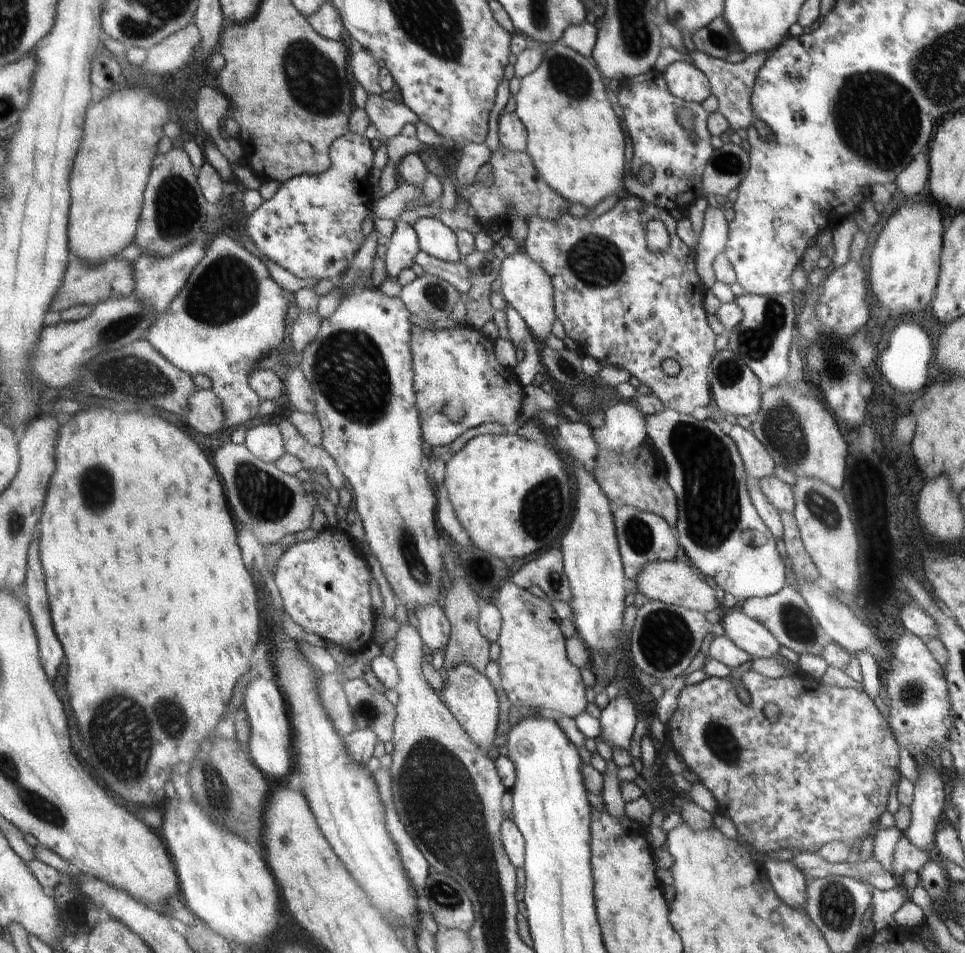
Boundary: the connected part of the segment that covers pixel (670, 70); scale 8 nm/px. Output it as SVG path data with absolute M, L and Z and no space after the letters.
M686 61L672 62L662 73L672 95L701 104L710 98L710 78Z

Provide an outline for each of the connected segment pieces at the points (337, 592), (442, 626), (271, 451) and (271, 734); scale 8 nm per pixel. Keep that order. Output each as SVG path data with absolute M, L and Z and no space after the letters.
M328 527L310 541L290 545L276 563L274 580L280 593L281 608L285 611L286 617L292 619L302 630L307 633L312 632L327 643L336 644L351 654L372 640L374 614L368 594L370 570L366 568L364 558L360 556L358 548L354 546L354 542L348 538L348 533L345 531Z
M441 605L424 606L415 612L418 619L418 632L423 643L430 648L432 654L437 650L445 650L450 642L451 626Z
M254 422L248 425L244 445L266 464L275 464L286 453L282 433L273 424Z
M256 678L246 686L243 706L251 721L251 739L246 745L252 760L268 772L268 776L282 780L290 774L290 724L284 708L284 698L278 688L264 678Z

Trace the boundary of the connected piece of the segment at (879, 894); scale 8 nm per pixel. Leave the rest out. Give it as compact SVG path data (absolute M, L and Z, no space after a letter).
M904 885L894 887L890 890L871 889L873 912L871 920L875 930L884 930L884 928L894 928L898 926L894 920L894 912L908 902L910 892L904 888Z

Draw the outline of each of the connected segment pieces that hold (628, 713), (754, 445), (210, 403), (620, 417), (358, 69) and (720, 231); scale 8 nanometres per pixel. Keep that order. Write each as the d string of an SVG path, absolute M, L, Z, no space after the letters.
M620 696L610 700L601 710L599 722L602 734L599 738L606 741L610 748L628 750L634 727L638 724L639 709L630 698Z
M735 424L728 436L731 436L739 446L739 453L743 458L748 476L756 480L772 476L775 468L774 460L751 430Z
M198 388L190 398L190 414L187 421L204 434L218 434L226 430L226 410L222 398L212 388Z
M620 401L604 409L605 421L600 427L594 427L592 438L597 448L610 452L630 452L639 448L646 440L646 422L642 414L630 406L628 401Z
M352 44L352 74L368 94L381 95L384 91L378 84L379 64L371 53L357 44Z
M708 206L704 210L704 221L698 250L696 251L696 272L700 280L711 284L715 280L712 262L718 254L724 252L728 236L728 223L724 211Z

